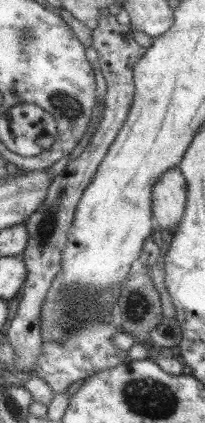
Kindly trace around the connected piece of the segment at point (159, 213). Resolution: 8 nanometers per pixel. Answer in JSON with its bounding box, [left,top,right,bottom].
[151,170,186,228]

